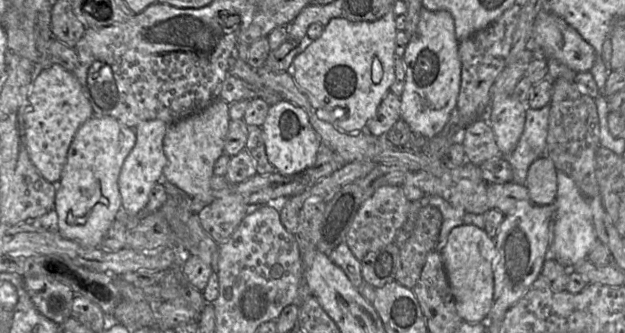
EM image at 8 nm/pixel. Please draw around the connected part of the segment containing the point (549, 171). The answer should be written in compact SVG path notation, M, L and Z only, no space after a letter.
M547 156L535 160L529 166L524 185L533 204L538 206L553 204L557 196L557 169L552 160Z

